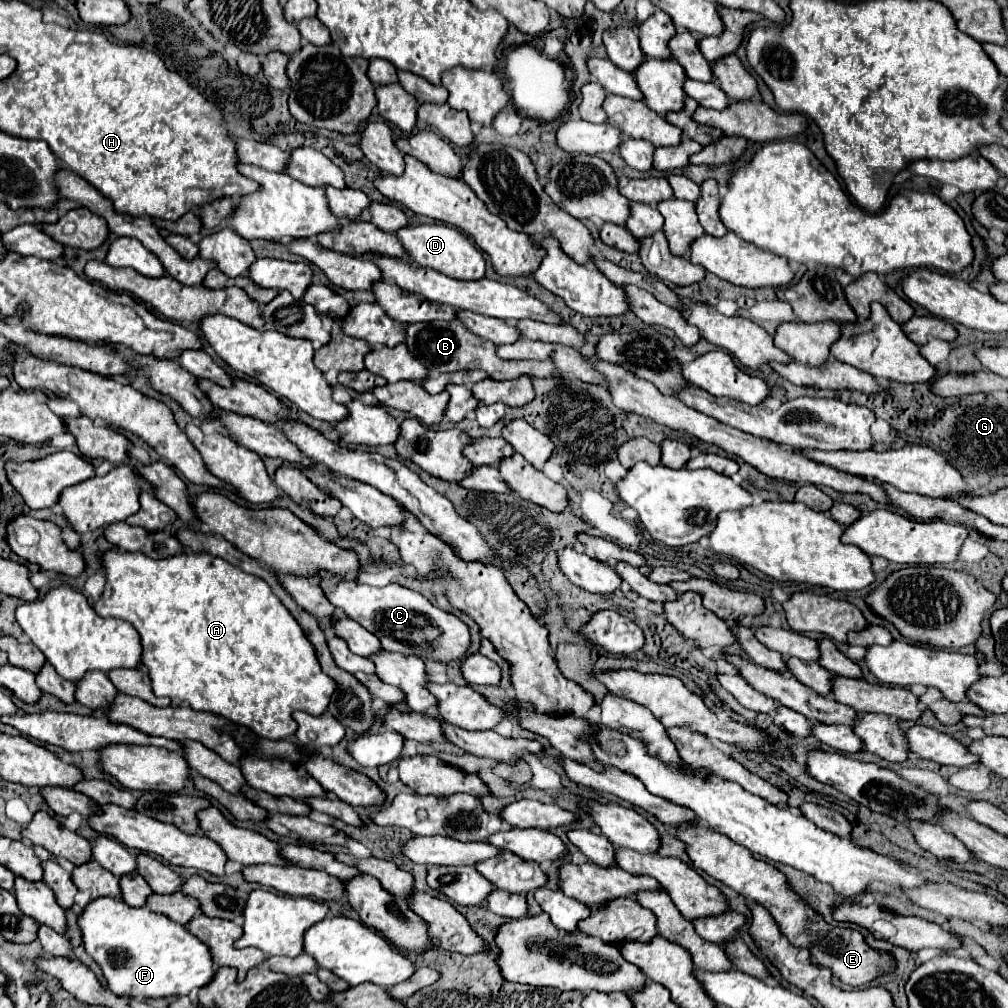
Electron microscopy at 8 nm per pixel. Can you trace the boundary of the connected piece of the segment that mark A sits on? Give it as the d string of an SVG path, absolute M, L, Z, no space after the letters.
M108 551L104 555L104 567L106 567L106 589L100 597L100 601L96 601L94 609L100 617L114 617L114 619L124 619L128 623L134 625L134 629L140 633L142 637L142 647L144 647L144 655L142 655L142 663L150 669L150 679L152 679L152 691L156 693L156 697L170 697L170 699L180 699L180 701L188 701L188 705L194 711L212 711L218 713L238 725L244 725L248 729L252 729L254 733L260 733L260 737L264 739L288 739L290 735L296 733L298 725L292 719L294 711L306 711L310 715L322 715L330 703L332 693L338 689L336 681L332 681L328 675L322 673L320 663L316 661L316 651L312 649L312 643L304 637L304 631L300 629L300 625L296 623L296 619L290 615L290 611L278 601L278 597L270 591L268 583L256 575L248 575L244 571L240 571L238 567L216 559L212 555L206 553L182 553L182 555L174 555L174 557L166 557L166 559L150 559L142 553L122 553L122 551Z

